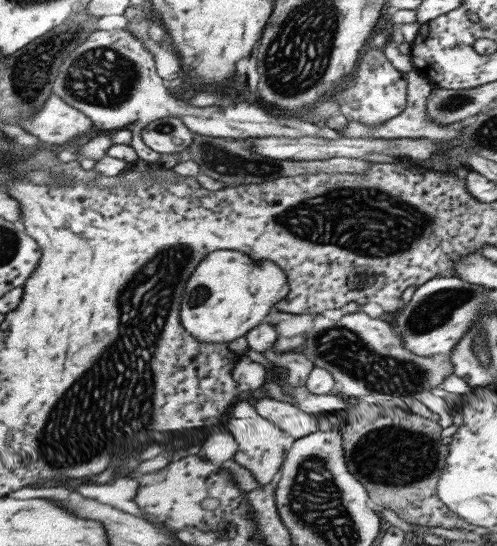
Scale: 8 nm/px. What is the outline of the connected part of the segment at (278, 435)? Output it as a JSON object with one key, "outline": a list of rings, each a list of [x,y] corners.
{"outline":[[[262,417],[244,420],[232,418],[226,423],[225,428],[238,445],[236,453],[232,455],[233,460],[252,473],[258,486],[262,487],[262,485],[270,483],[275,473],[279,471],[284,454],[292,445],[293,439],[271,421]]]}

